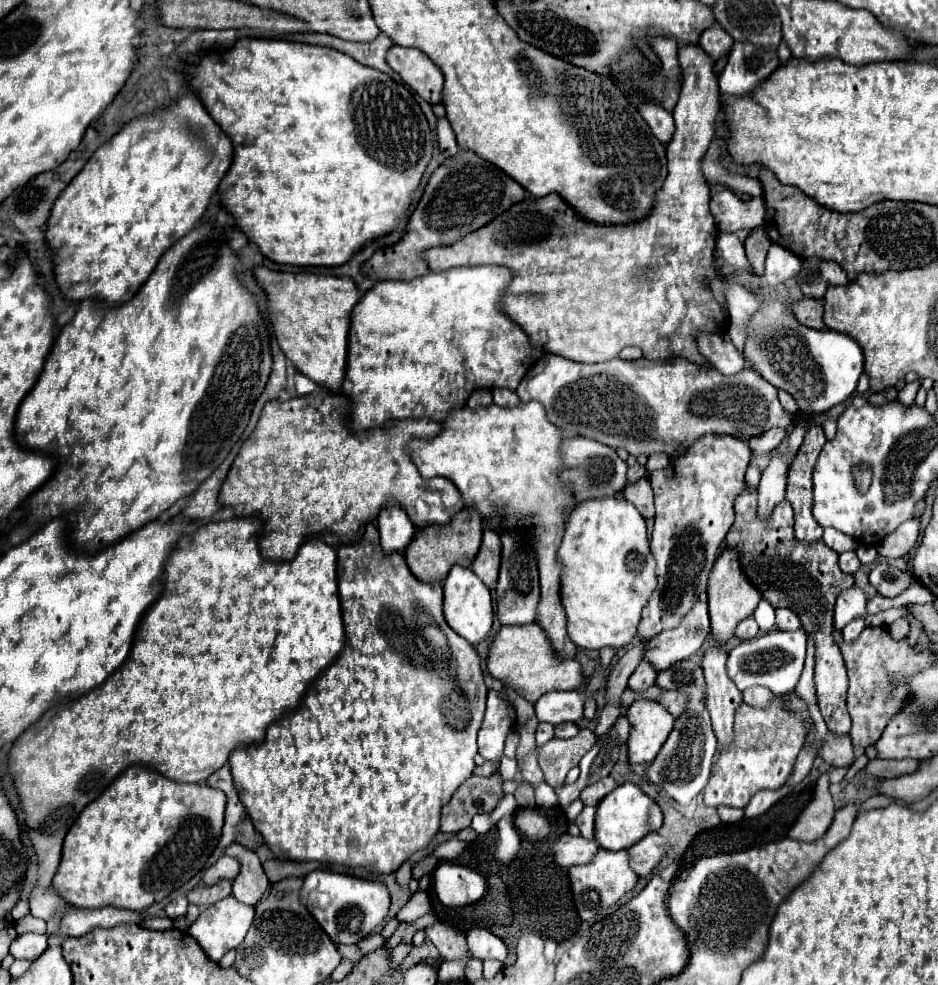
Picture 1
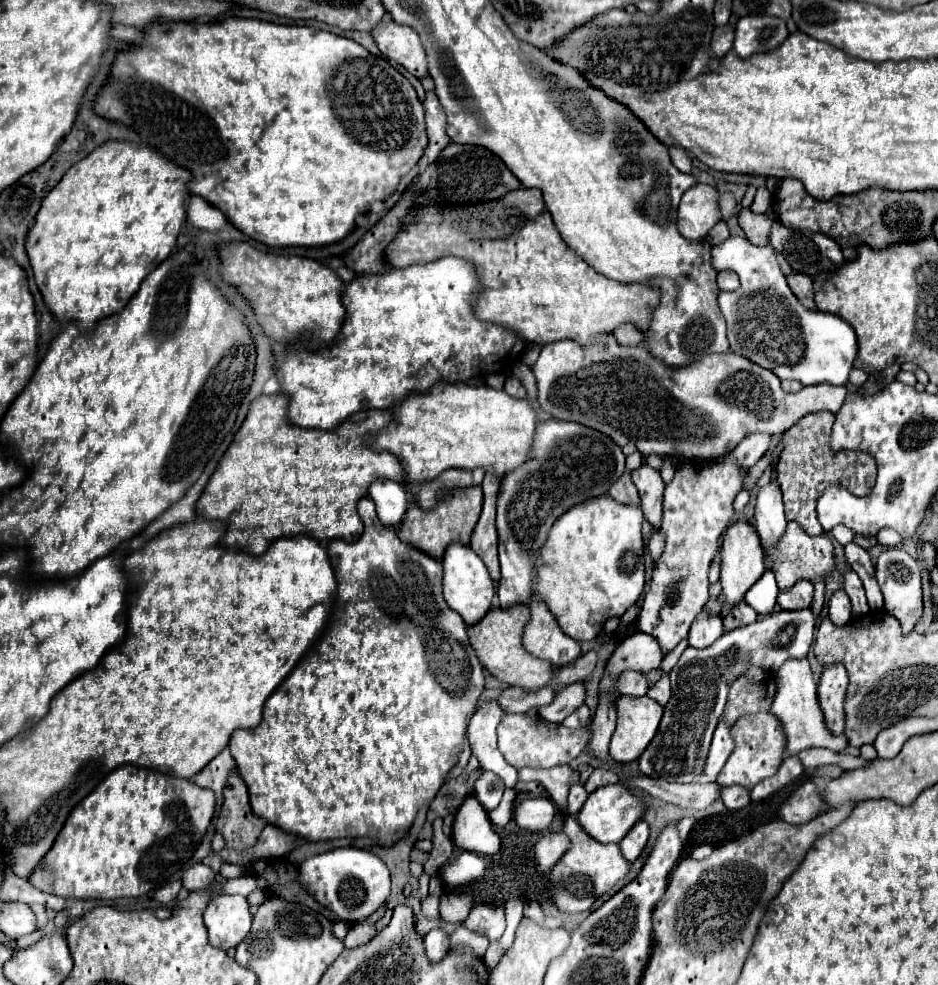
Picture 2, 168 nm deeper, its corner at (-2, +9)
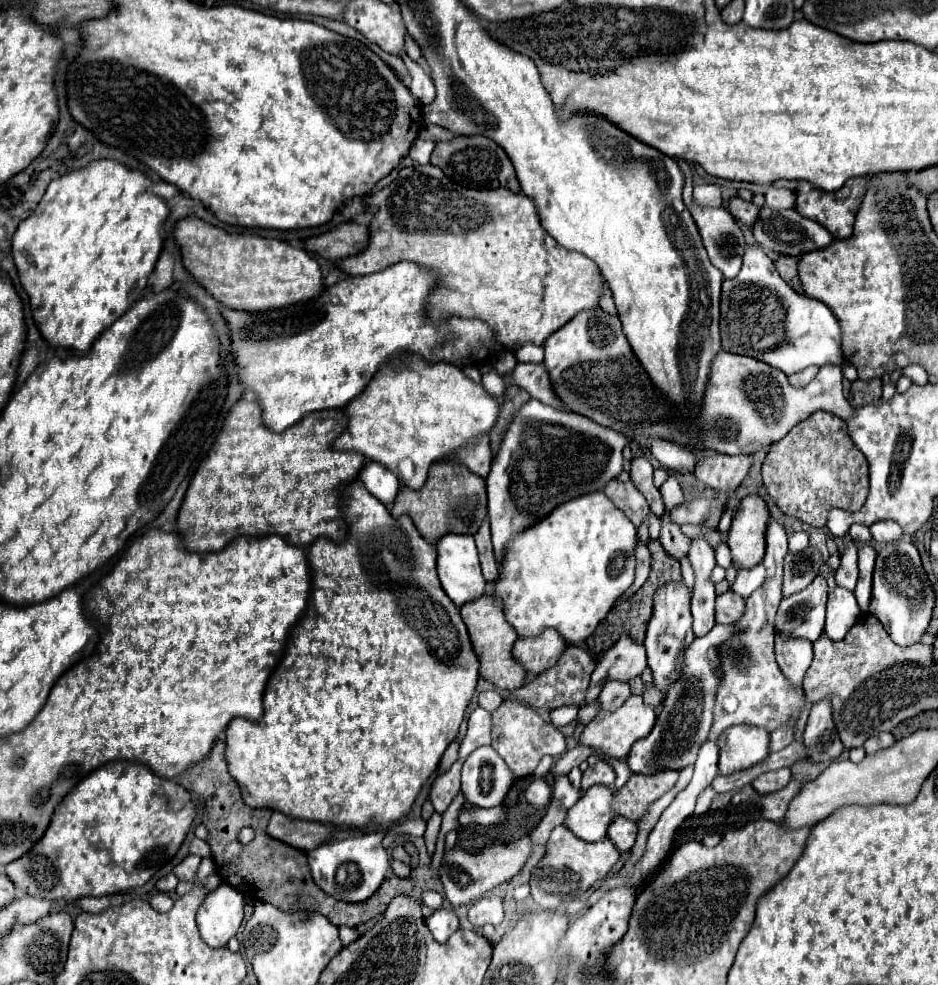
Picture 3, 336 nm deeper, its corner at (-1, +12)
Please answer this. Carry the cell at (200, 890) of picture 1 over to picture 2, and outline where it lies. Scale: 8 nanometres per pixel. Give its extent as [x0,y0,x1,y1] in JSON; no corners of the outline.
[182,864,214,890]

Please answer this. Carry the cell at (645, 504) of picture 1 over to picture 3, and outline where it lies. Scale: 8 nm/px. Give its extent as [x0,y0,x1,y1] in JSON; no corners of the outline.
[631,455,665,517]

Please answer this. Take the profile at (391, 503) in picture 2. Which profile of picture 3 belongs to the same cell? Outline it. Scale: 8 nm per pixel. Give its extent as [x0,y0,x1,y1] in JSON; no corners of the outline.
[359,461,401,507]

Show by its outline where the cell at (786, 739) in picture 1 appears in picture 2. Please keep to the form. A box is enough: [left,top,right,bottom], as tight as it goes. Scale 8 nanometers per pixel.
[716,712,786,790]

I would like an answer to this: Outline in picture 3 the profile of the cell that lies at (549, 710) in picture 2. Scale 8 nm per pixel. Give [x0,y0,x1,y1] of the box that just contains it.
[585,637,647,703]

